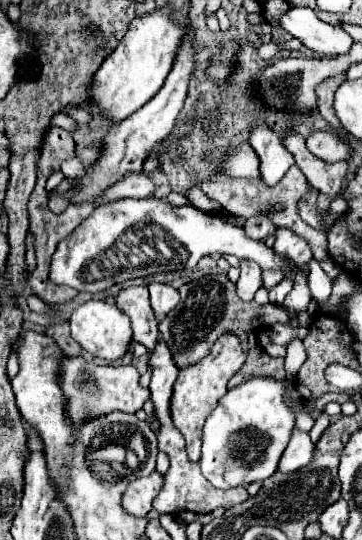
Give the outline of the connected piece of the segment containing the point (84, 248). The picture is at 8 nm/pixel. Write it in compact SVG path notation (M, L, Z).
M125 198L97 206L87 220L83 220L57 244L57 250L51 256L49 278L53 284L95 294L131 278L193 268L203 256L215 252L233 254L239 260L253 260L269 272L279 270L283 274L299 274L305 270L305 266L297 266L289 258L277 254L273 248L267 248L263 240L249 238L241 226L233 226L215 214L205 214L191 204L175 208L157 198Z

